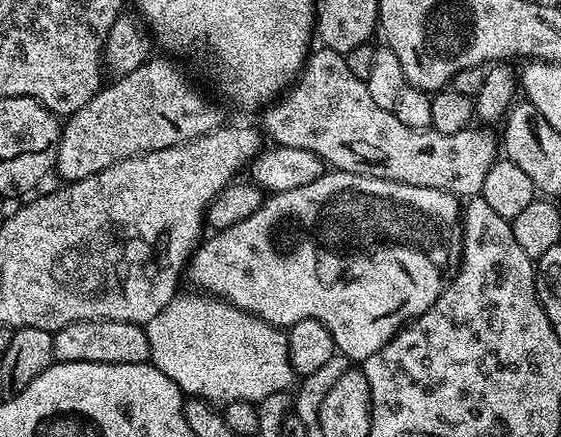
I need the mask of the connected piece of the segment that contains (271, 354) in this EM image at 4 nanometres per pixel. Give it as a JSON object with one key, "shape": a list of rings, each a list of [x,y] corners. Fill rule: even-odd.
{"shape":[[[193,293],[194,295],[179,294],[172,300],[167,307],[160,309],[160,313],[156,313],[156,317],[152,317],[152,321],[145,323],[146,336],[148,337],[148,345],[150,346],[149,362],[153,363],[156,369],[160,369],[160,373],[164,373],[164,377],[170,380],[182,390],[183,396],[202,399],[205,403],[215,405],[225,405],[232,401],[244,401],[245,403],[258,404],[264,397],[272,397],[272,393],[280,393],[281,391],[290,391],[295,386],[296,376],[290,358],[288,357],[288,341],[286,340],[286,331],[280,327],[273,327],[270,323],[249,315],[246,311],[235,307],[233,303],[213,295],[205,293]]]}

